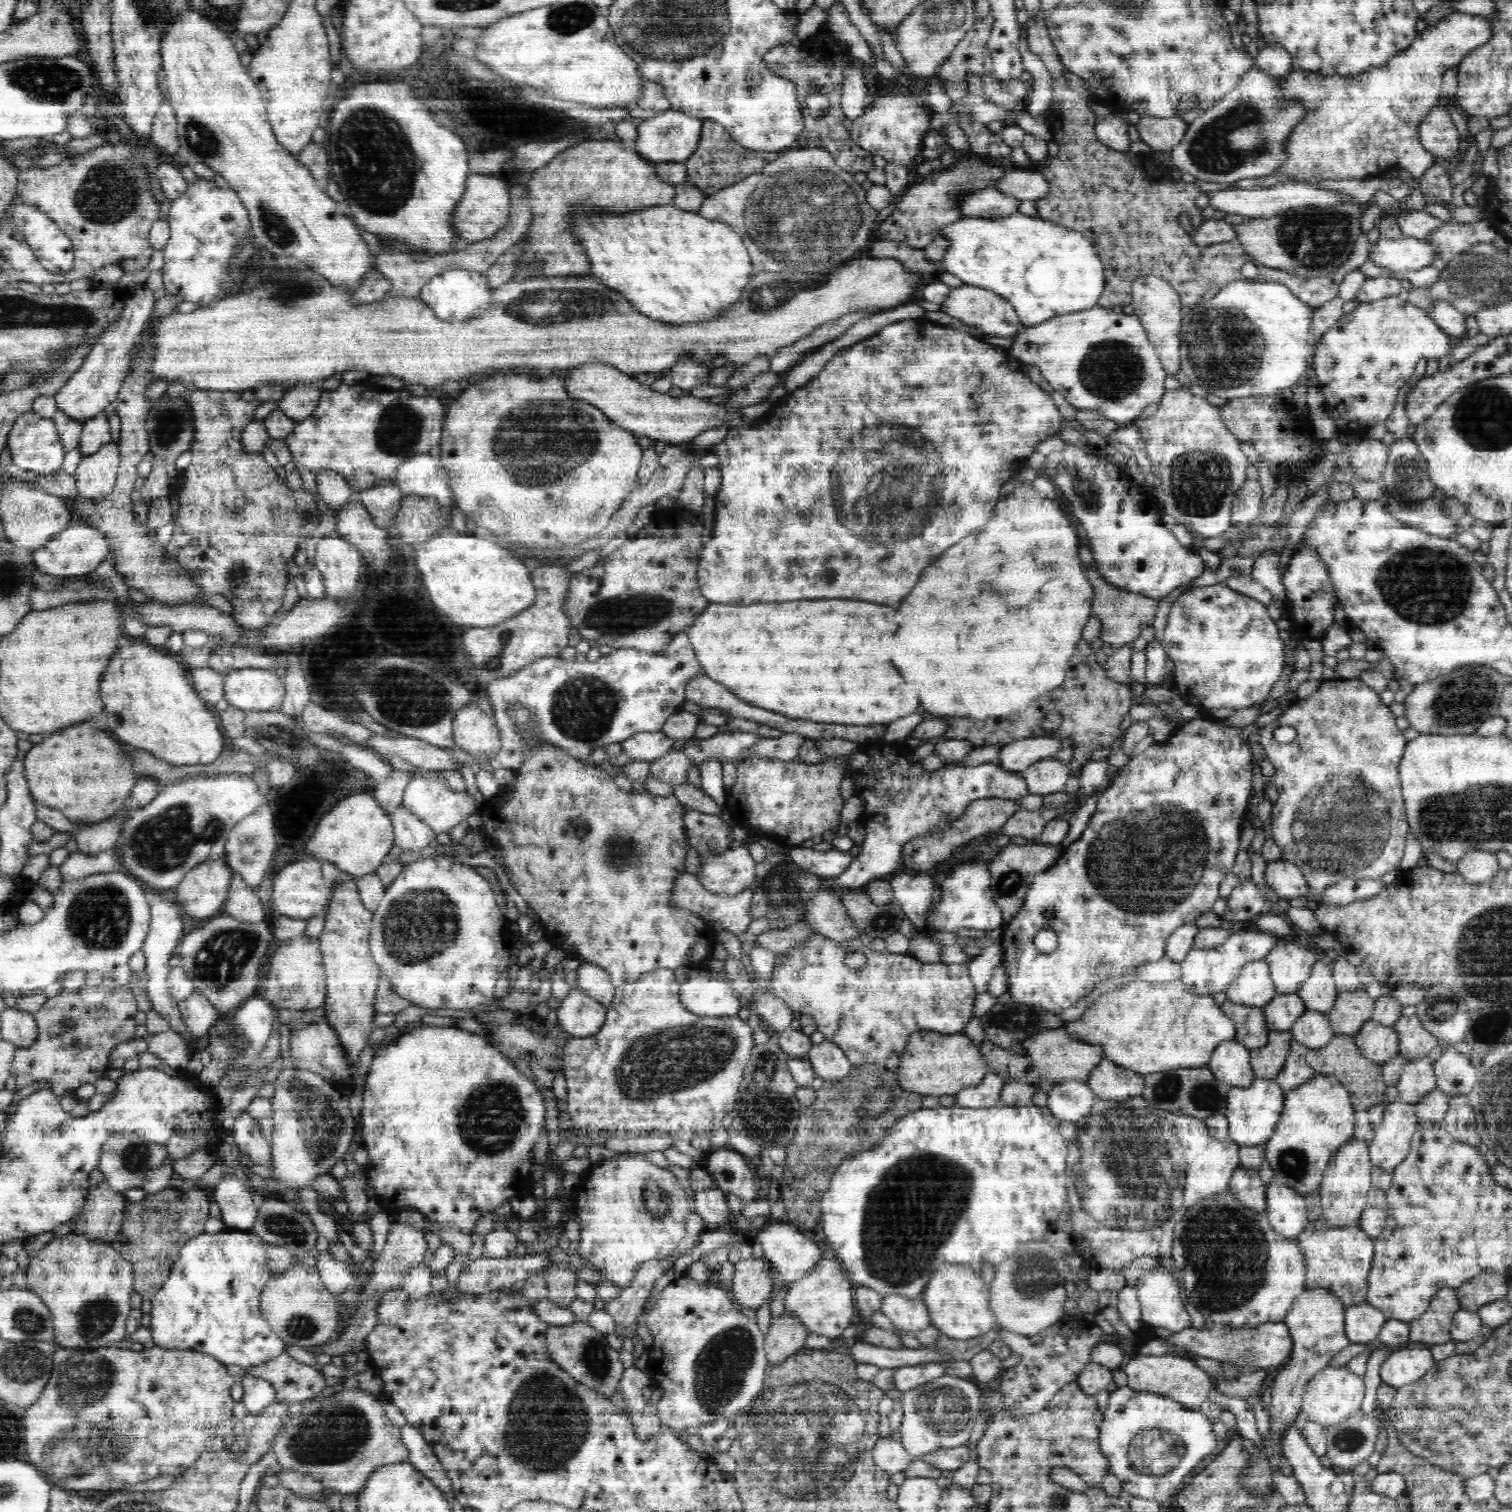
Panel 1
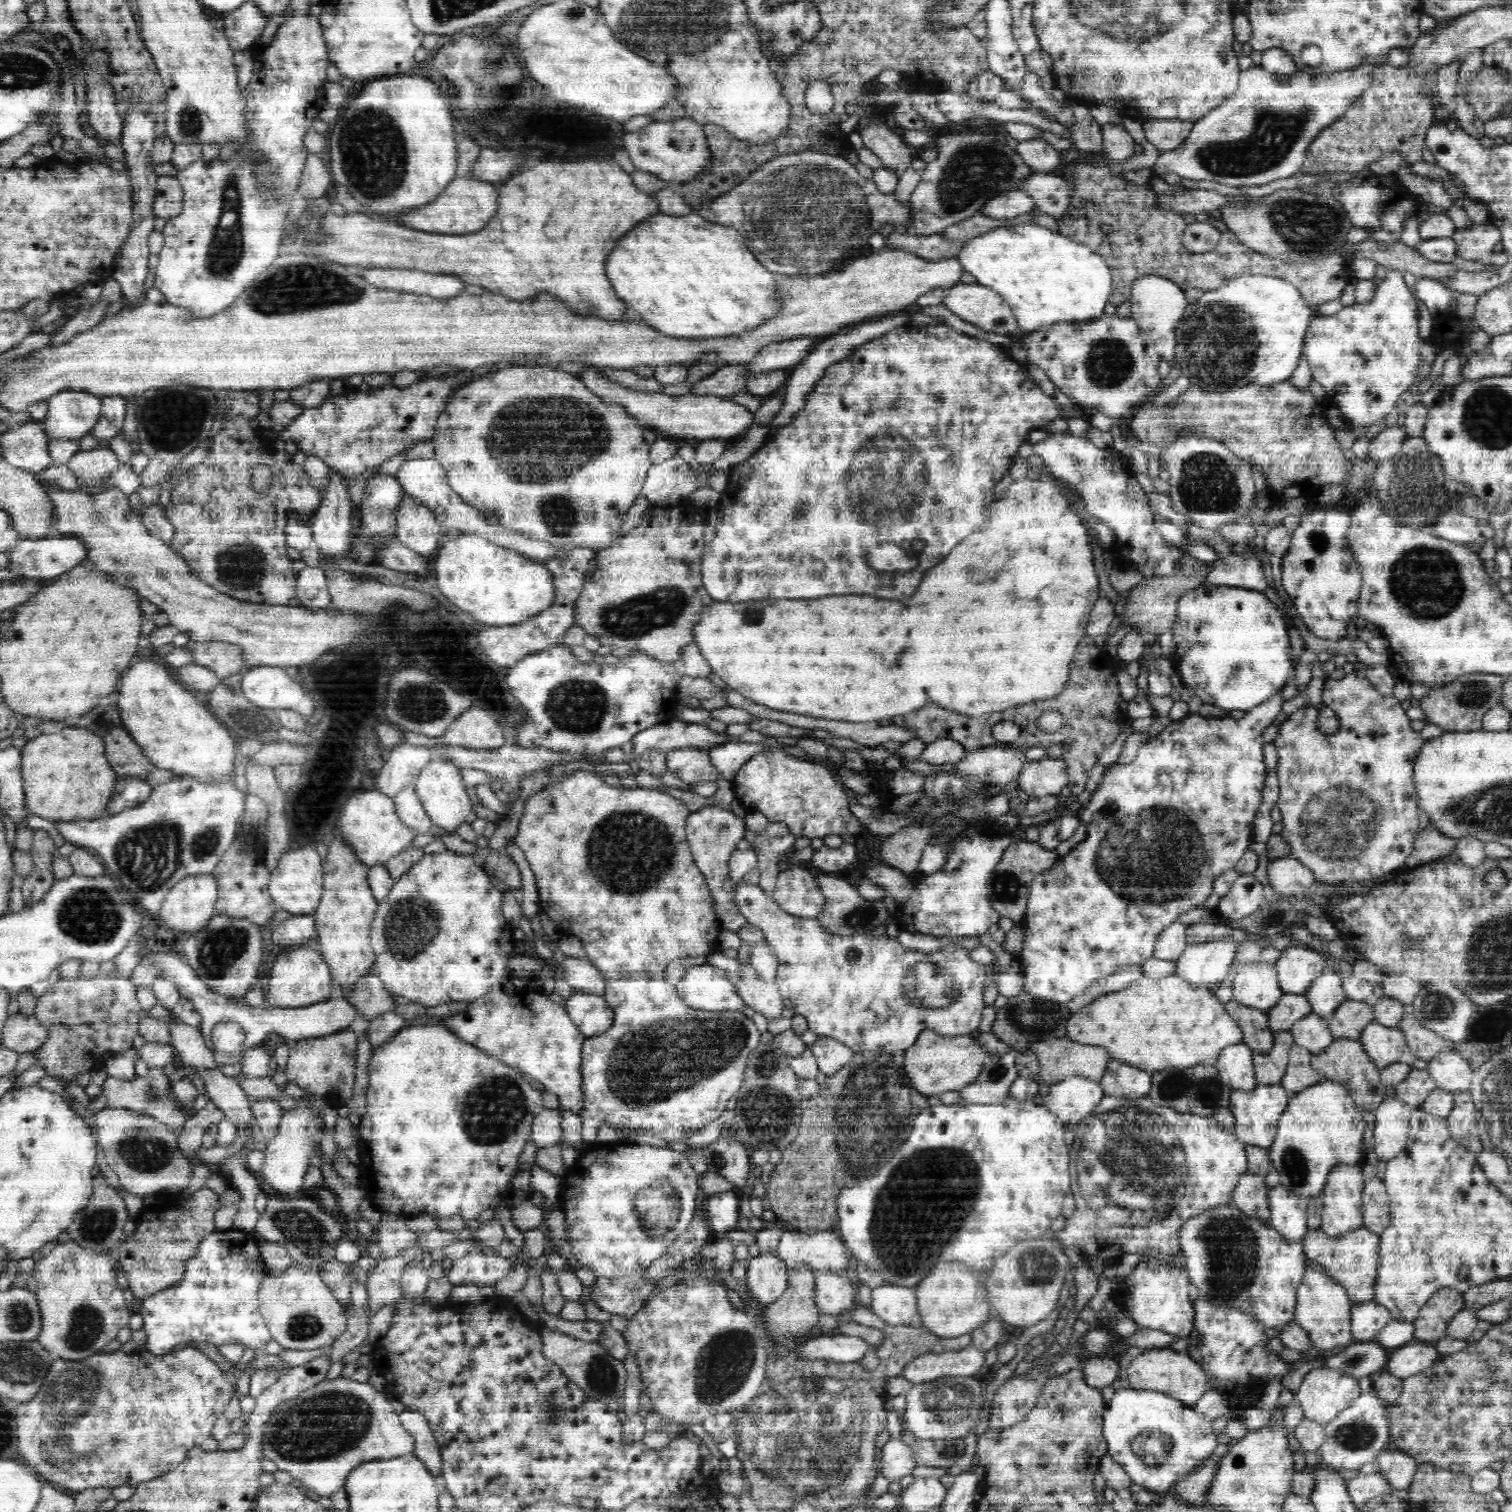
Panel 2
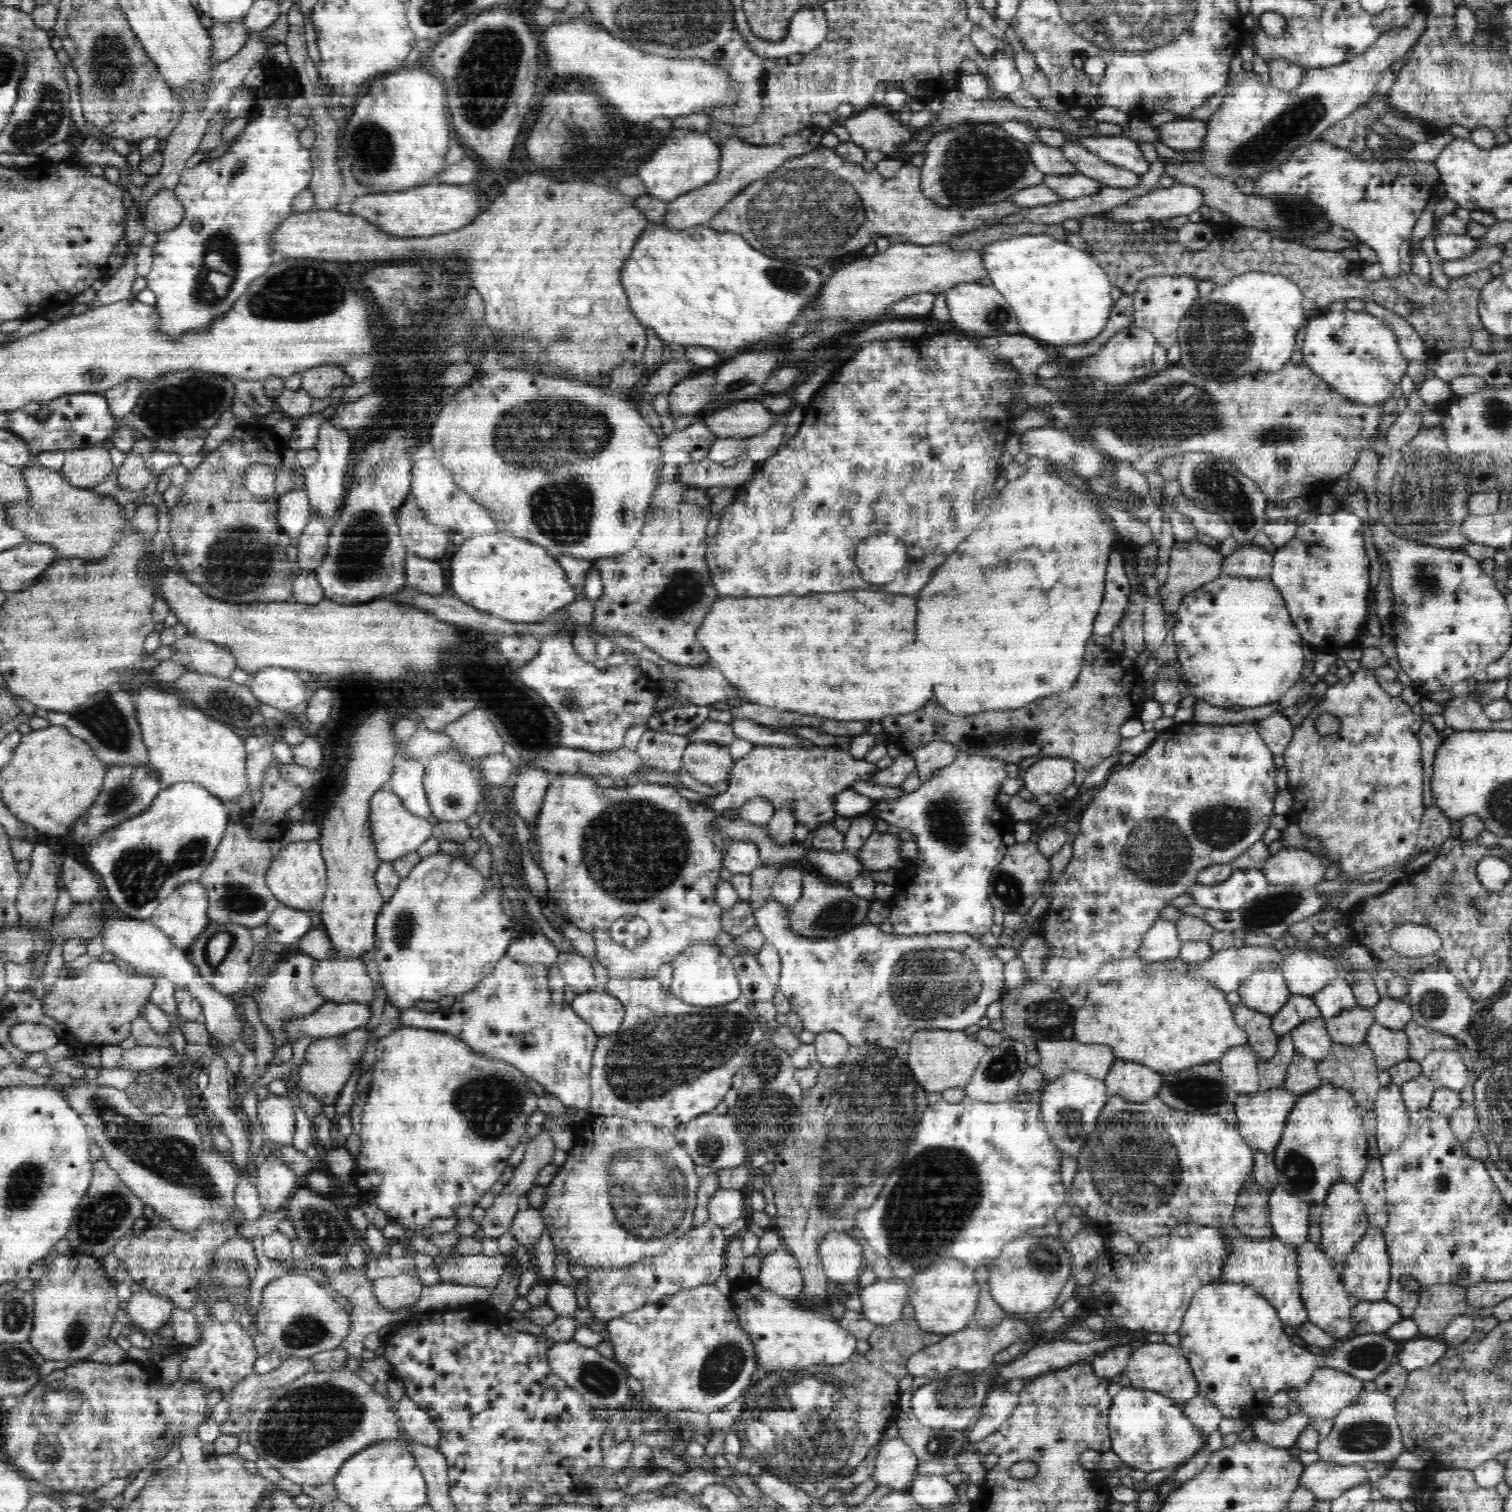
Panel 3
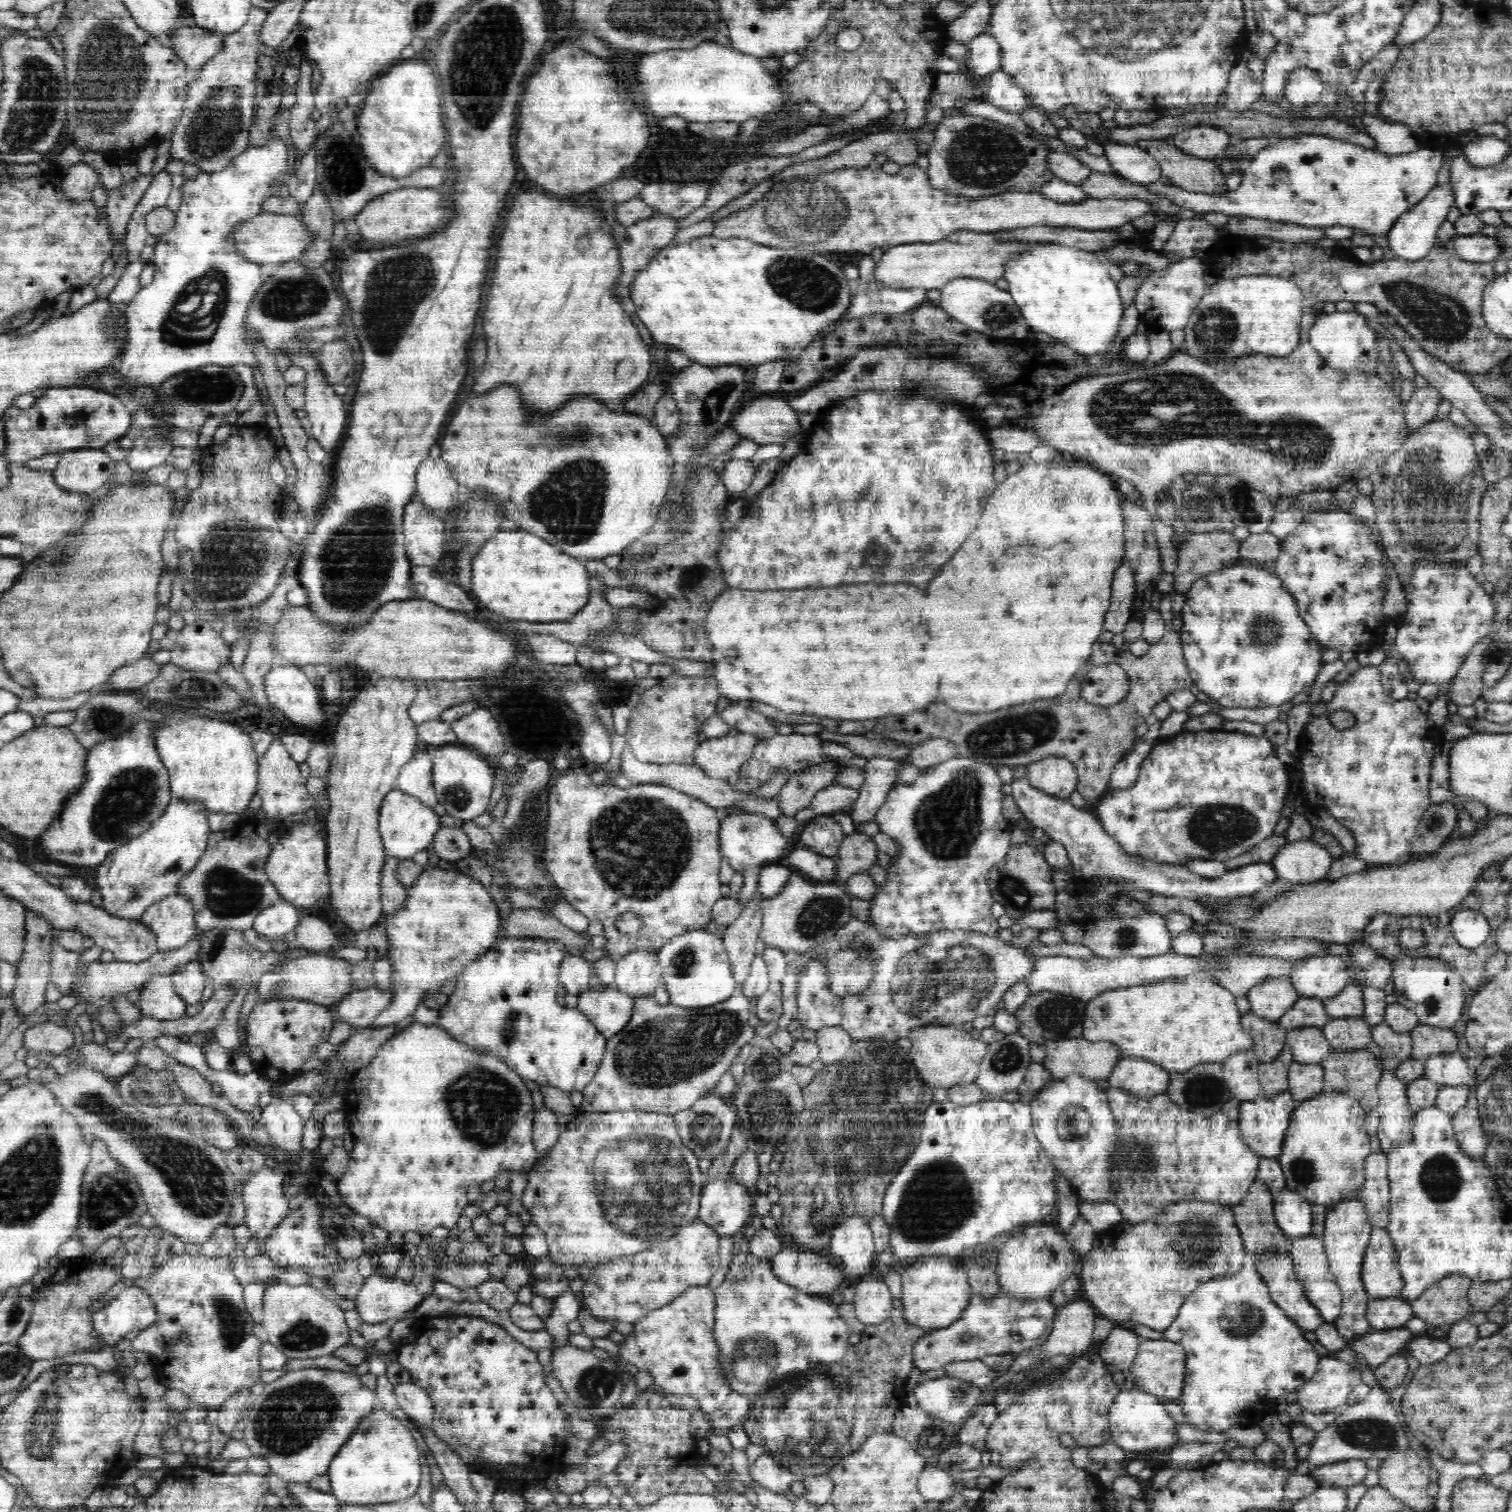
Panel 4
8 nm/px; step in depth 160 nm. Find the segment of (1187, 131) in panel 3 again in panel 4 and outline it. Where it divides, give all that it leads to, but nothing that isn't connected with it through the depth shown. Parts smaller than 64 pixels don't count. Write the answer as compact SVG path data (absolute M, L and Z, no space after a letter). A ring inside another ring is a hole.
M1209 125L1186 128L1174 135L1174 145L1192 157L1215 160L1221 156L1231 142L1224 130Z

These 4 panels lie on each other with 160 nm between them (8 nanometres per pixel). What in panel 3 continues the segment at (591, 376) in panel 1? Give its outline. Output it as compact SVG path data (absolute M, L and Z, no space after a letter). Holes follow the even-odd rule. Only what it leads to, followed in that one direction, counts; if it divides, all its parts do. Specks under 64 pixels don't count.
M740 401L721 411L714 411L708 419L695 417L702 422L717 438L748 438L768 430L781 414L772 413L760 401Z

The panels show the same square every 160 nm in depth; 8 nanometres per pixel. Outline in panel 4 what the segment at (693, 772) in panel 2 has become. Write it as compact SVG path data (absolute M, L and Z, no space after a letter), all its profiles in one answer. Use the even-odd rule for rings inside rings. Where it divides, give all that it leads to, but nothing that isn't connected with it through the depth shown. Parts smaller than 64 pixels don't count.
M739 732L737 735L726 735L714 739L707 739L700 742L694 750L693 764L699 766L710 778L718 778L727 780L736 772L748 759L752 758L752 752L756 748L756 744L760 743L764 738L760 738L755 734L746 734Z

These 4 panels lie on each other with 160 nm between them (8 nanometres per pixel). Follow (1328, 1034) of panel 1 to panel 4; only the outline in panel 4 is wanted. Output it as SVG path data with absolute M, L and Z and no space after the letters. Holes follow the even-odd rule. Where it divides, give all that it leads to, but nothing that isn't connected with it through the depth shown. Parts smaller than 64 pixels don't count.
M1316 1027L1288 1031L1285 1044L1290 1047L1296 1063L1321 1063L1332 1051L1321 1028Z

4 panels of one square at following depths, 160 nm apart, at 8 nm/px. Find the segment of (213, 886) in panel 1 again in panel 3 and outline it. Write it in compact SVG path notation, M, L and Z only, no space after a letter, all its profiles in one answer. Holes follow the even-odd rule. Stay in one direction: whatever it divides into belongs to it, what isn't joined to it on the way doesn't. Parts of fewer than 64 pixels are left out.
M198 881L181 884L158 905L150 921L172 938L174 946L190 946L209 925L207 892Z

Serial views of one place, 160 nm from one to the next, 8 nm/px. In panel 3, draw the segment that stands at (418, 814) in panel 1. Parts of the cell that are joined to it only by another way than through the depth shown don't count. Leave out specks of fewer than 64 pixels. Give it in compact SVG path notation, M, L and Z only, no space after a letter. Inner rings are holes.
M445 751L429 759L424 774L423 787L426 791L428 804L431 813L444 822L464 821L471 814L474 814L478 808L478 800L482 798L482 792L472 776L472 770L466 762L456 760L454 756L450 756L449 751Z

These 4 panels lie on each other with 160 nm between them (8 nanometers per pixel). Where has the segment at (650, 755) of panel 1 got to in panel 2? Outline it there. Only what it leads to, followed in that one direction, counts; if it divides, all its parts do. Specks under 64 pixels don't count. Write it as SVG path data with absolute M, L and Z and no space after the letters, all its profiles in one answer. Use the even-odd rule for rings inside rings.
M675 719L664 724L656 725L632 737L634 744L634 762L646 752L658 751L668 753L678 748L693 747L696 749L712 750L719 744L728 743L726 733L712 731L706 723L697 724Z

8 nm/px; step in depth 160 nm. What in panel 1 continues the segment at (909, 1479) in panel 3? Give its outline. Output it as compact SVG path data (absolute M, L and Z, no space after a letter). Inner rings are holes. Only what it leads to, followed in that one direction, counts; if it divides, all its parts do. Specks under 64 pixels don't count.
M894 1435L879 1437L873 1448L873 1458L874 1463L890 1476L906 1471L914 1461L913 1454Z

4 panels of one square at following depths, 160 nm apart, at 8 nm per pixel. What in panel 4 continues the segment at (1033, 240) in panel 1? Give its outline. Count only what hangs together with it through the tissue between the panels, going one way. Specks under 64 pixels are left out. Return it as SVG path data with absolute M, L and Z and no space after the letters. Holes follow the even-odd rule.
M1036 242L1034 248L1016 256L1026 260L1012 260L1010 264L1006 264L1007 272L1004 274L1004 280L1009 286L1007 291L1013 296L1030 330L1046 332L1062 340L1068 348L1092 356L1098 356L1110 346L1118 334L1120 320L1124 316L1124 303L1118 285L1110 278L1108 265L1099 261L1095 253L1061 244Z

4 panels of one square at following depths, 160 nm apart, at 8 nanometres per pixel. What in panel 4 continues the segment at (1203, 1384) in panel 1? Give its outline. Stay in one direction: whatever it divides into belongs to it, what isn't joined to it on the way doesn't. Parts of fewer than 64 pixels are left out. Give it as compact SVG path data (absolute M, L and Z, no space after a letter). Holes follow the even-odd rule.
M1165 1338L1142 1339L1137 1355L1130 1365L1129 1376L1135 1382L1135 1388L1157 1396L1161 1400L1177 1400L1182 1393L1183 1376L1186 1372L1186 1351L1182 1345Z

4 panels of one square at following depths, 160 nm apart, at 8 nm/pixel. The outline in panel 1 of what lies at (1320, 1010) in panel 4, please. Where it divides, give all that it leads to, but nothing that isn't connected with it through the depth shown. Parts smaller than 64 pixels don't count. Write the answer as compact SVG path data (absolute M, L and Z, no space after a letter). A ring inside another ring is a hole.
M1297 992L1277 994L1263 1008L1266 1025L1269 1031L1291 1031L1298 1018L1307 1011L1305 1003L1298 997Z

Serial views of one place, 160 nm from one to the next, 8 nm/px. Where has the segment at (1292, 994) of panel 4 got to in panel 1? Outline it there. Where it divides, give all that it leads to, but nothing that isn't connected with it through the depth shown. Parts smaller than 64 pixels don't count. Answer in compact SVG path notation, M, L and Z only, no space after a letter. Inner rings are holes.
M1254 960L1244 964L1239 976L1225 993L1234 1004L1258 1008L1269 1004L1277 993L1266 960Z

